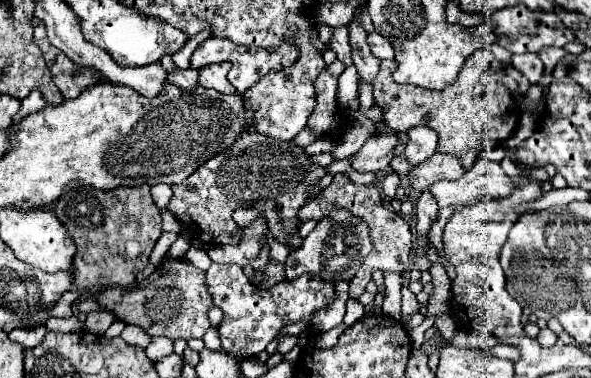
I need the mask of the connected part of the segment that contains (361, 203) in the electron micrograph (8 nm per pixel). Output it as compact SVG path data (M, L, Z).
M335 174L333 182L323 190L323 194L313 198L309 204L305 204L299 210L299 218L303 222L309 218L321 220L323 216L329 216L331 210L337 210L337 208L347 208L347 210L355 212L355 216L361 216L371 228L373 250L369 252L369 258L363 260L361 268L357 270L357 274L353 276L353 280L349 284L349 294L353 298L359 298L365 292L365 286L371 280L373 270L381 270L381 272L405 272L407 270L409 252L411 252L409 224L403 218L397 218L397 214L391 208L383 206L383 196L375 184L355 184L355 182L351 182L351 178L347 174Z

